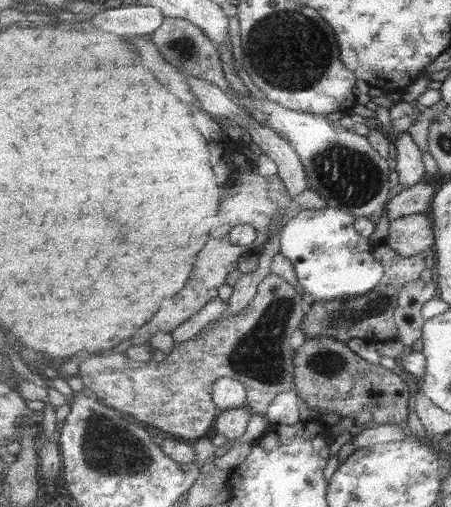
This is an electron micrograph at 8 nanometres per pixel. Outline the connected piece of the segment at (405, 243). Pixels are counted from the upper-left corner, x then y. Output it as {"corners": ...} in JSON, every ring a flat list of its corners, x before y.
{"corners":[[411,214,389,223,385,245,395,248,399,255,415,257,435,246,433,222,427,214]]}

